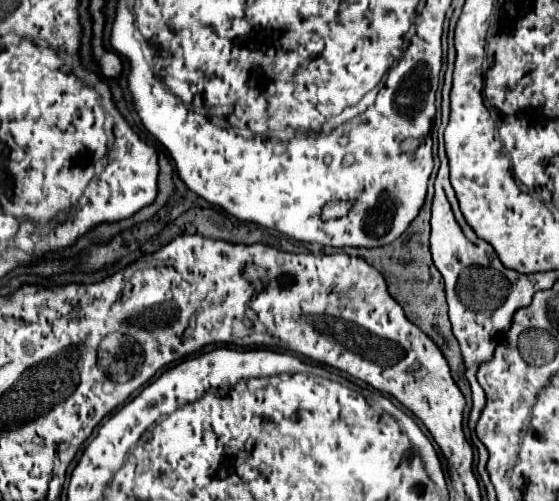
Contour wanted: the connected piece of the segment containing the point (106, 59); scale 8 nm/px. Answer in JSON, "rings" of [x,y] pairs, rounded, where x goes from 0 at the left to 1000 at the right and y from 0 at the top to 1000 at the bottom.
{"rings":[[[190,106],[190,110],[179,118],[179,138],[182,138],[182,150],[190,150],[190,154],[218,150],[222,130],[218,130],[215,110],[211,110],[211,106]]]}

